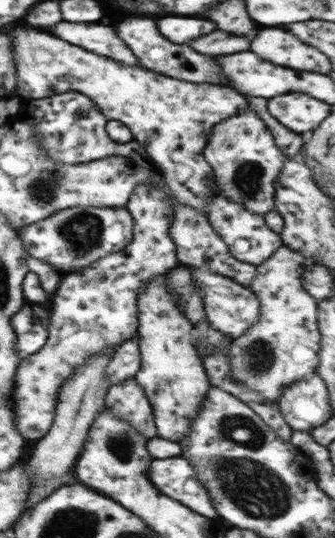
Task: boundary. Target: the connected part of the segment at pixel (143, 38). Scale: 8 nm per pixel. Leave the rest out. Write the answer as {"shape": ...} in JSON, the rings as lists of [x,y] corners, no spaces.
{"shape":[[[129,16],[117,26],[116,31],[119,34],[119,38],[125,42],[125,45],[140,60],[139,66],[145,67],[147,70],[152,70],[180,81],[230,86],[228,78],[224,75],[224,72],[220,69],[220,64],[217,64],[216,60],[209,58],[208,55],[199,54],[188,44],[180,45],[169,42],[165,36],[161,36],[161,32],[157,28],[157,22],[153,18]]]}

